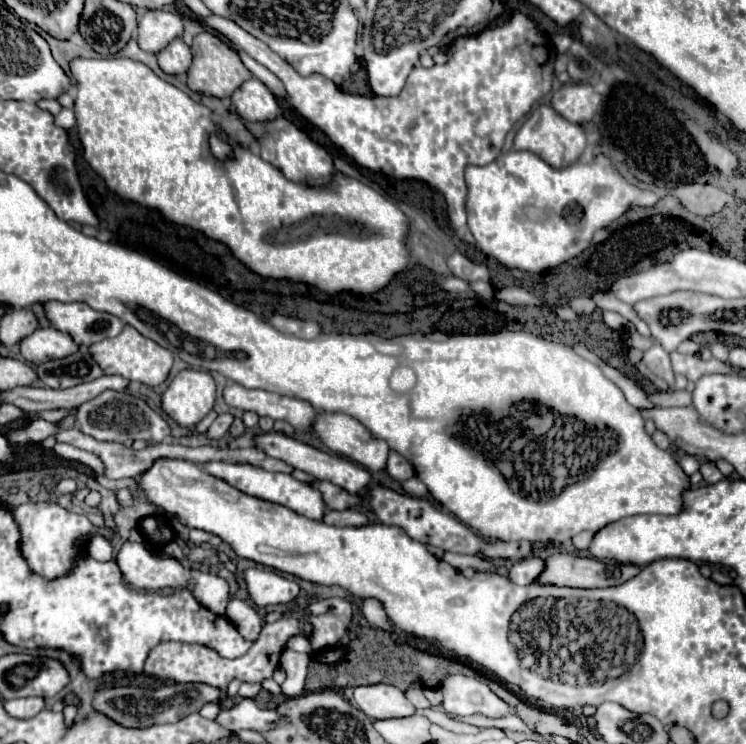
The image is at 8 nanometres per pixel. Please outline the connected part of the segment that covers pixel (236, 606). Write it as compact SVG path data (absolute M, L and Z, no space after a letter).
M230 599L226 613L245 639L255 641L259 637L264 621L250 603L242 599Z

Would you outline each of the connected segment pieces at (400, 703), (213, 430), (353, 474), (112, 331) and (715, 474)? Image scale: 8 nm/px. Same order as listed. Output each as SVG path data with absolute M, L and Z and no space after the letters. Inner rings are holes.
M384 683L354 687L352 703L370 719L408 717L414 713L414 705L406 699L406 695L400 689Z
M222 413L222 415L218 415L216 421L210 425L210 429L208 429L206 435L208 435L210 439L220 439L222 435L228 433L232 421L234 421L234 415L230 415L230 413Z
M276 431L258 433L258 435L254 435L254 445L260 447L260 451L264 451L266 455L272 455L274 459L284 459L284 463L292 465L294 469L306 471L316 479L326 479L326 481L330 481L330 483L334 483L338 487L344 487L350 495L360 495L372 483L372 477L364 467L360 467L360 465L356 465L356 463L352 463L348 459L324 453L324 451L320 451L320 449L312 447L312 445L306 445L302 441L296 441L296 439L292 439L292 437L284 435L284 433L276 433Z
M48 301L42 305L50 325L72 335L78 345L94 345L102 339L120 335L124 329L124 323L116 319L116 315L94 311L86 303Z
M704 461L702 463L702 467L700 467L700 473L702 473L702 477L704 477L704 481L708 483L708 485L712 485L712 483L718 483L720 479L724 479L722 477L722 473L712 465L712 463L708 463L708 461Z

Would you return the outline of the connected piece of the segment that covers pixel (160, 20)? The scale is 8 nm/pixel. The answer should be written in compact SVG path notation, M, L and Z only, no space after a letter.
M146 11L138 23L138 45L144 51L158 53L162 51L172 39L184 35L184 23L178 13L170 11Z

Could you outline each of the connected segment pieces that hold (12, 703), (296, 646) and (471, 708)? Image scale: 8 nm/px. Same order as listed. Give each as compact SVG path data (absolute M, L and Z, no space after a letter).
M40 697L4 701L4 709L8 711L8 715L12 715L16 719L30 719L32 715L38 715L40 709L44 709L44 707L46 707L46 703Z
M294 635L290 641L288 641L288 649L294 649L294 651L300 651L300 653L310 653L312 647L310 647L310 641L302 635Z
M448 675L440 691L444 695L444 711L450 715L472 715L482 713L486 717L504 717L514 713L510 705L506 705L492 689L480 681L478 677L468 675Z

